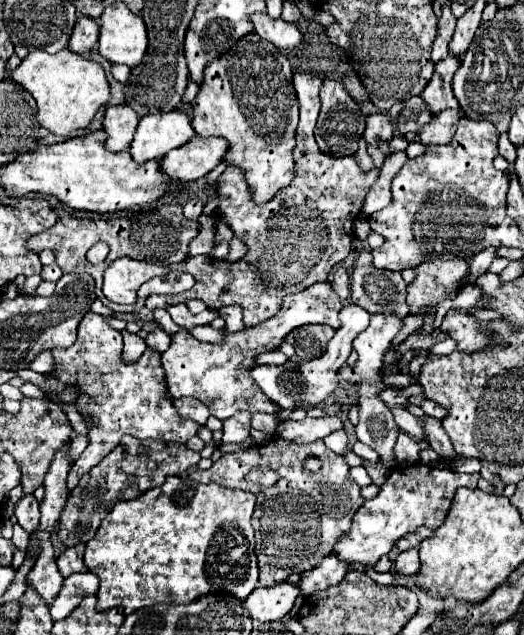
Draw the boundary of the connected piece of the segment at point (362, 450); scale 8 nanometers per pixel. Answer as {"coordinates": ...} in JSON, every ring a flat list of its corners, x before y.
{"coordinates":[[356,442,354,446,352,446,352,450,360,456,360,458,364,458,364,460,370,460,370,462,380,462,380,456,370,448,370,446,366,446,366,444,362,444,362,442]]}

